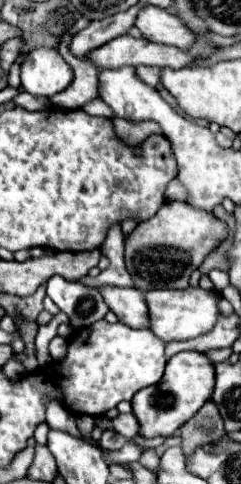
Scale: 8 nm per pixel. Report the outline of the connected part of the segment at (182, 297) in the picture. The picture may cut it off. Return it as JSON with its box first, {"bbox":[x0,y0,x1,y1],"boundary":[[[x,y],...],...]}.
{"bbox":[144,287,218,343],"boundary":[[[200,287],[192,289],[160,289],[160,291],[144,291],[144,299],[148,305],[148,319],[150,331],[162,339],[164,343],[170,341],[186,341],[210,331],[218,319],[218,297],[214,291],[204,291]]]}

